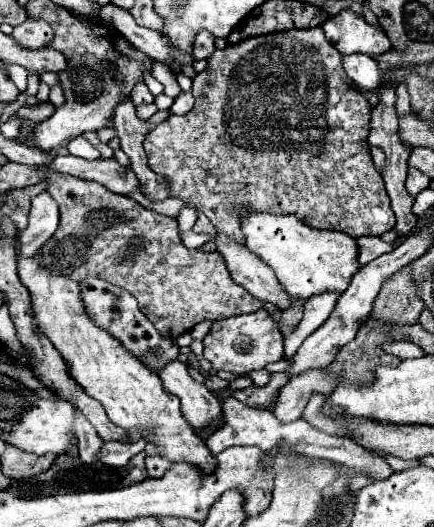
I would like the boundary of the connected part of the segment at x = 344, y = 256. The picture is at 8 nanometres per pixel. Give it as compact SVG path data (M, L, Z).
M253 213L243 215L243 233L245 245L265 261L289 295L299 299L309 299L321 293L343 293L351 281L351 277L361 267L357 261L359 249L357 241L341 231L319 231L309 225L301 225L295 215L269 215L269 213Z

